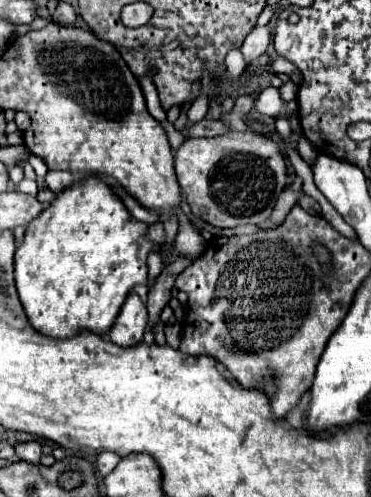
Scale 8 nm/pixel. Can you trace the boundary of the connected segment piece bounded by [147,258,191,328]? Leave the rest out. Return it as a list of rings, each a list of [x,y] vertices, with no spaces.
[[[177,258],[173,260],[171,264],[167,264],[157,282],[153,284],[153,288],[149,290],[149,298],[147,298],[147,310],[149,310],[149,328],[153,328],[157,322],[159,322],[159,316],[161,316],[161,310],[165,308],[165,304],[169,302],[171,298],[171,288],[175,284],[175,278],[177,274],[181,274],[185,270],[185,266],[191,264],[191,260],[183,260],[183,258]]]

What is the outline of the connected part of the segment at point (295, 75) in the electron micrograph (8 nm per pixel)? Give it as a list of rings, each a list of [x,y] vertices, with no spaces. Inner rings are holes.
[[[273,54],[271,60],[269,60],[269,68],[271,68],[273,72],[277,72],[277,74],[281,74],[281,72],[289,74],[291,80],[293,80],[297,86],[301,84],[301,72],[299,72],[287,58],[283,58],[283,56],[279,56],[279,54]]]

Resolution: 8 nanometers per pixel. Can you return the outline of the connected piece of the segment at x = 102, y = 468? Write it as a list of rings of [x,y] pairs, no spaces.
[[[101,452],[97,456],[95,468],[97,468],[97,472],[101,476],[105,476],[105,474],[109,474],[113,470],[113,466],[117,466],[117,462],[119,462],[119,456],[117,454],[113,454],[113,452]]]

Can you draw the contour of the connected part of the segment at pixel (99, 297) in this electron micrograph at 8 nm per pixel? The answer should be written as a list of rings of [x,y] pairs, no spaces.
[[[97,176],[65,188],[57,200],[27,226],[25,240],[15,252],[15,282],[29,324],[39,334],[61,340],[73,338],[81,330],[107,334],[133,286],[147,284],[147,254],[161,250],[157,244],[145,240],[145,228],[147,224],[137,222]]]

